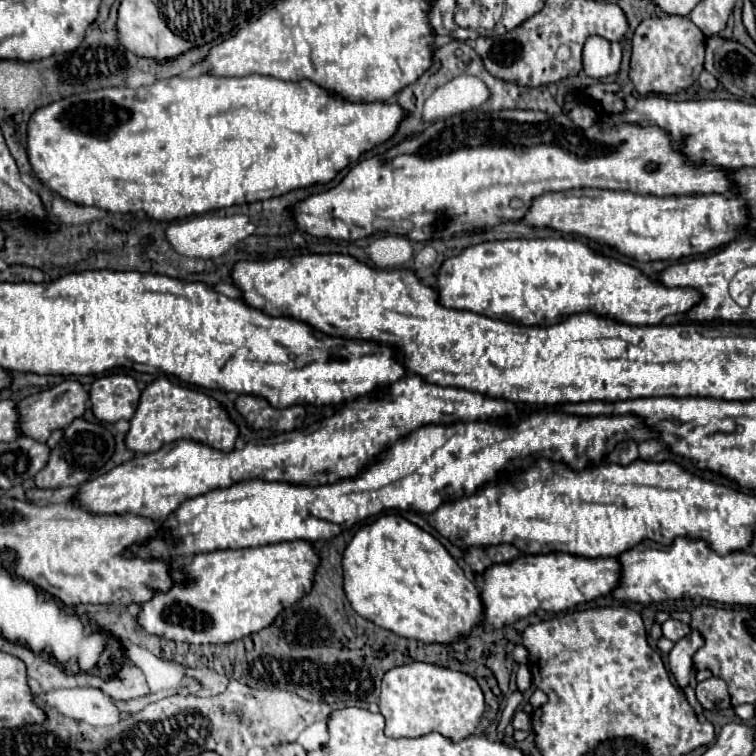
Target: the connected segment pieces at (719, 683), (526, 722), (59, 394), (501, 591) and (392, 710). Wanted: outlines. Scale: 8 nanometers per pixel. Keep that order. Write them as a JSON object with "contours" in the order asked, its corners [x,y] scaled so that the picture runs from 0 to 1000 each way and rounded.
{"contours":[[[[940,896],[935,901],[927,901],[919,911],[919,919],[922,919],[925,930],[938,940],[967,935],[967,922],[964,922],[964,914],[962,914],[962,903],[951,896]]],[[[684,938],[684,940],[681,940],[681,948],[679,948],[679,962],[681,962],[681,964],[702,967],[702,948],[700,948],[692,938]]],[[[86,501],[83,507],[46,520],[30,530],[25,530],[25,546],[28,546],[28,575],[41,575],[44,581],[60,586],[67,575],[67,570],[73,567],[86,567],[89,562],[94,562],[102,552],[110,552],[112,538],[118,530],[118,520],[112,517],[112,512],[102,504],[102,501]]],[[[750,731],[729,734],[689,734],[679,745],[647,750],[639,761],[628,761],[628,771],[636,776],[636,792],[642,800],[639,821],[652,829],[665,829],[684,819],[702,813],[708,806],[747,808],[766,798],[779,798],[790,790],[806,787],[819,776],[821,745],[813,737],[806,739],[774,739]]],[[[541,877],[512,888],[504,903],[504,922],[501,922],[501,940],[509,948],[509,972],[512,975],[560,975],[567,970],[583,970],[586,975],[597,978],[599,983],[618,978],[636,946],[639,946],[639,914],[628,898],[612,893],[607,888],[597,888],[589,882],[575,882],[565,877]]]]}

